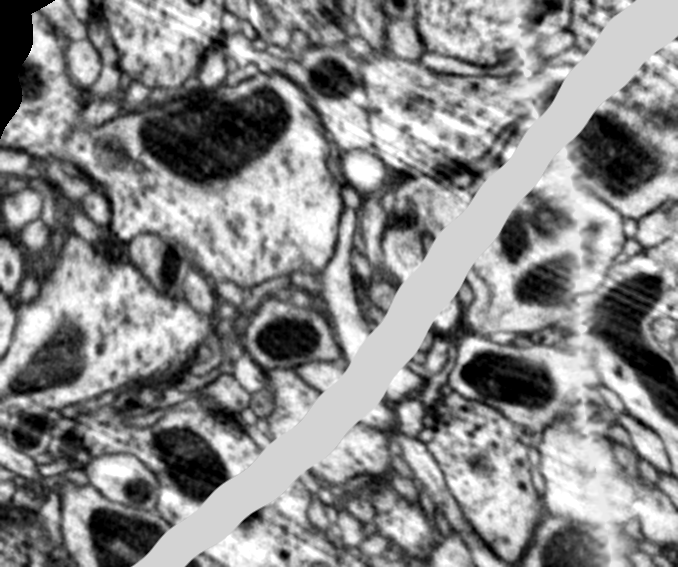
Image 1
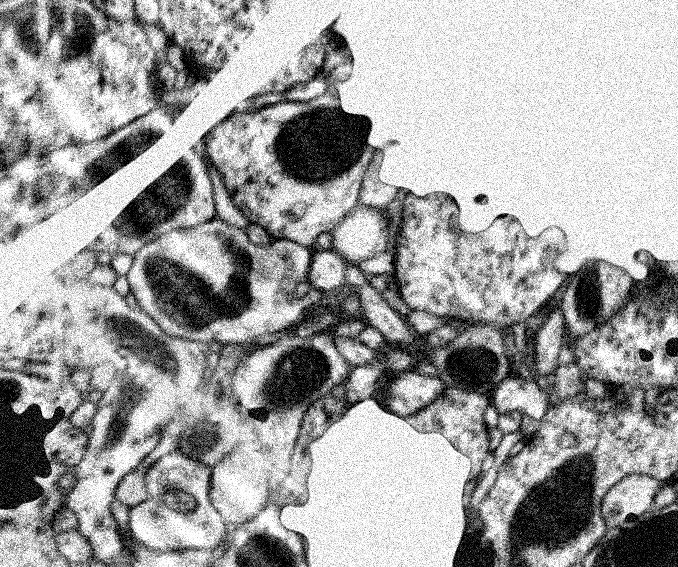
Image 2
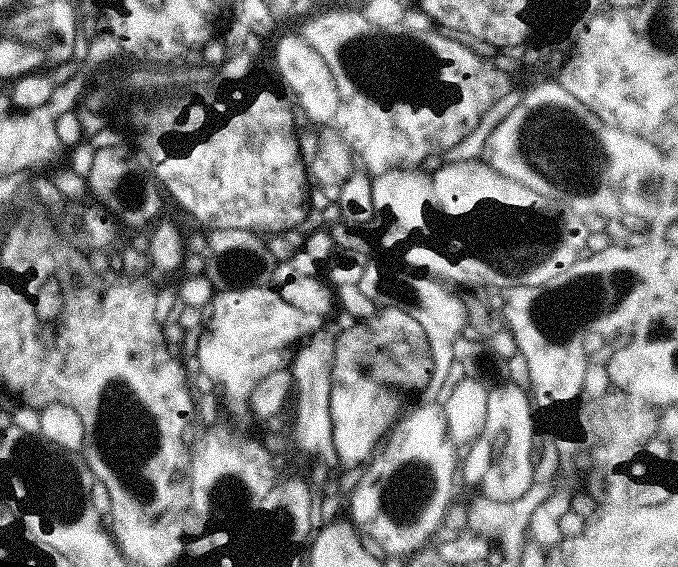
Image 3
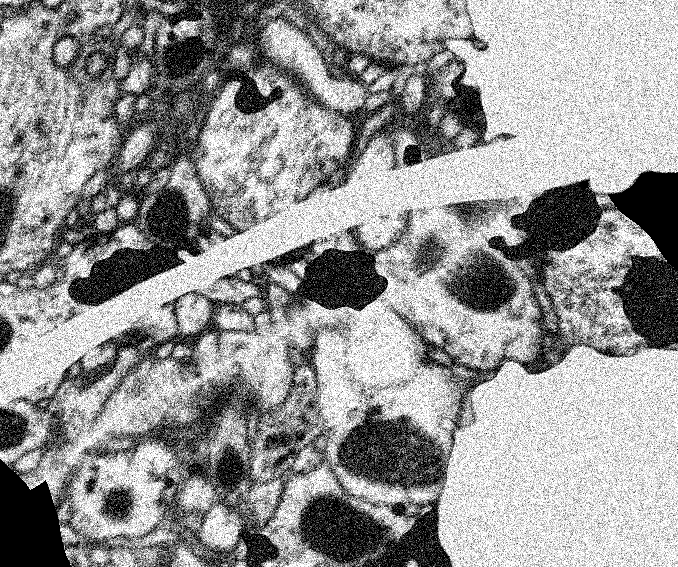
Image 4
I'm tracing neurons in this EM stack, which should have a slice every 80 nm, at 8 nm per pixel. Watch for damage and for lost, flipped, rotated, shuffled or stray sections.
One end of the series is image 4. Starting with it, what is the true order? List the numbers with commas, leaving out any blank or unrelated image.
4, 3, 2, 1

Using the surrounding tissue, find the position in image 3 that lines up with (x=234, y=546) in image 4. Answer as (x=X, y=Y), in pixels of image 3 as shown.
(x=523, y=393)

